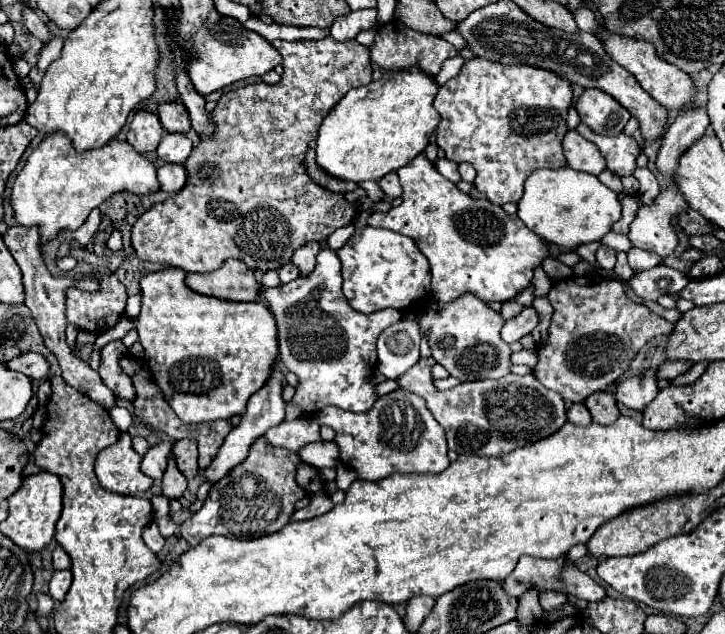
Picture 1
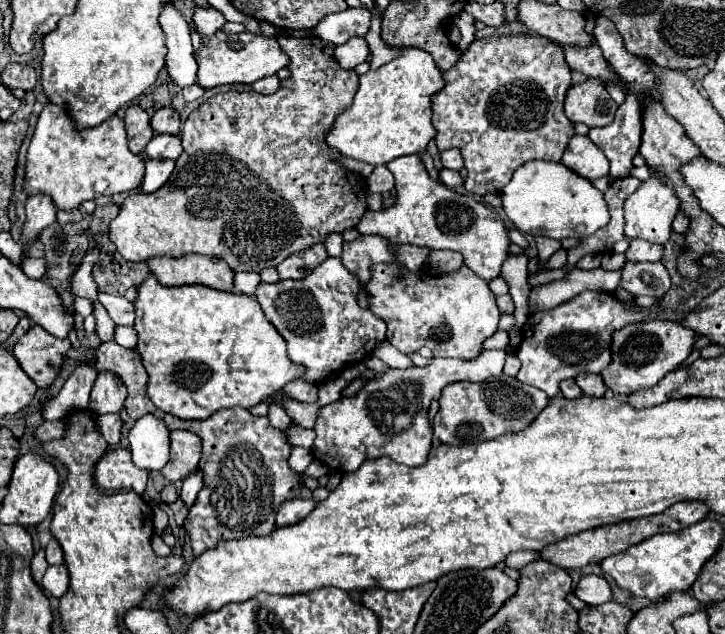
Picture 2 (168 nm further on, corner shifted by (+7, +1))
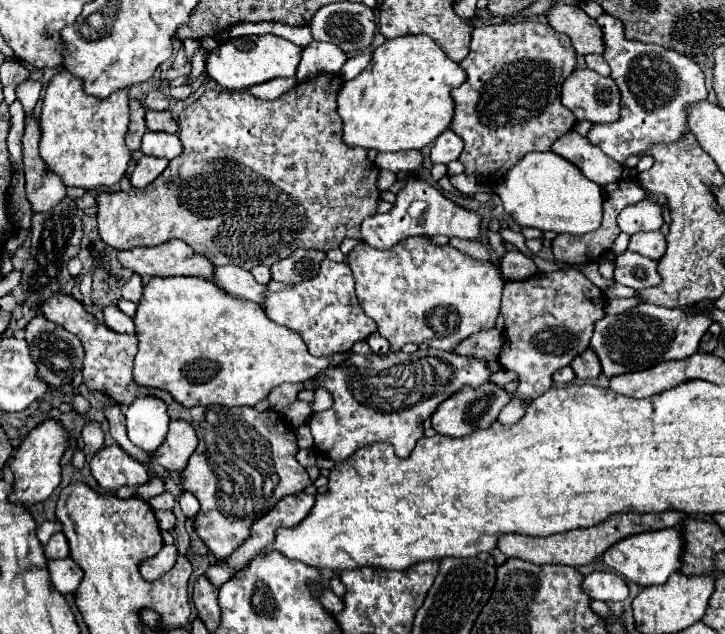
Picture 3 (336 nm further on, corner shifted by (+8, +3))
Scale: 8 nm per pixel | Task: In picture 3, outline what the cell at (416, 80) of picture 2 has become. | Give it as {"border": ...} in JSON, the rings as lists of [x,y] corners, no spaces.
{"border":[[[411,34],[411,36],[401,36],[401,38],[385,40],[381,46],[377,46],[377,48],[373,50],[373,66],[371,66],[371,62],[369,62],[367,68],[365,68],[357,78],[345,82],[345,84],[341,86],[341,90],[339,90],[339,96],[337,96],[337,112],[339,112],[341,120],[343,120],[343,142],[345,142],[347,146],[361,146],[361,148],[367,148],[367,150],[373,148],[373,150],[377,150],[377,152],[421,150],[423,146],[431,144],[443,130],[449,128],[449,124],[451,124],[451,120],[453,120],[453,110],[455,110],[455,102],[451,100],[451,90],[457,88],[457,86],[461,86],[461,84],[465,82],[465,78],[467,78],[467,76],[465,76],[465,70],[463,70],[457,62],[453,62],[453,60],[441,50],[441,46],[439,46],[433,38],[429,38],[429,36],[425,36],[425,34]]]}

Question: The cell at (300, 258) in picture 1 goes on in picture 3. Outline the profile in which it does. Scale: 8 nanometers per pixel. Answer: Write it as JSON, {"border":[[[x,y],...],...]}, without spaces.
{"border":[[[299,250],[291,256],[275,262],[271,266],[271,280],[283,284],[299,284],[303,280],[311,280],[319,272],[319,264],[325,254],[319,250]]]}

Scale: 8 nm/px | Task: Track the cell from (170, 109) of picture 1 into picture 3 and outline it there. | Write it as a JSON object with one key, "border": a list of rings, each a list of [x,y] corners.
{"border":[[[147,110],[147,128],[151,132],[177,132],[177,122],[173,120],[171,112],[169,110],[163,110],[163,112],[155,112],[155,110]]]}

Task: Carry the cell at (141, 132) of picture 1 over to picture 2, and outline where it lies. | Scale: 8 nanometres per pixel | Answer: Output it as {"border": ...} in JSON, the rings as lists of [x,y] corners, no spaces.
{"border":[[[132,104],[126,110],[124,124],[126,124],[126,132],[128,132],[130,152],[140,154],[154,136],[154,130],[150,126],[150,116],[138,104]]]}

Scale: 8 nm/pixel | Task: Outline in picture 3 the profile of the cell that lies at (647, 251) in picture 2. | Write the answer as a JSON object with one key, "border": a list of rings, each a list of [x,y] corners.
{"border":[[[659,230],[633,234],[631,242],[629,242],[629,250],[637,252],[641,256],[647,256],[651,260],[659,260],[665,252],[665,236]]]}

